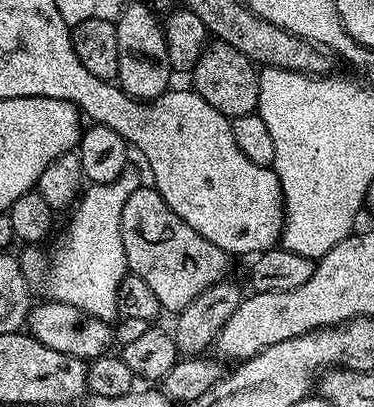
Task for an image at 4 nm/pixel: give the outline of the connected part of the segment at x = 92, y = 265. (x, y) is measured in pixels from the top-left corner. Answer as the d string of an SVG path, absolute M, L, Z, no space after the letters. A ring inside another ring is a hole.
M129 167L112 184L89 184L83 190L75 206L77 209L68 227L66 238L55 251L46 273L46 285L49 291L47 294L53 300L70 303L83 313L94 318L102 318L103 321L111 322L117 316L118 284L128 273L128 260L121 235L122 210L126 200L141 186L141 183L137 173Z

